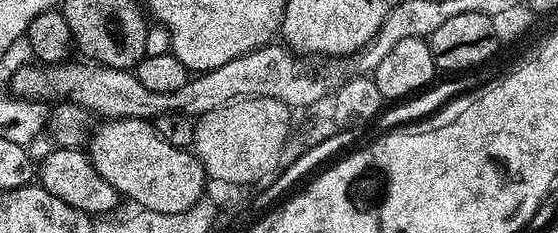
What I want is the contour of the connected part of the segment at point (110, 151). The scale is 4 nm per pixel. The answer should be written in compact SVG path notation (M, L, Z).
M114 118L105 120L92 131L87 143L87 153L94 168L117 190L118 195L138 202L142 211L154 210L159 213L185 213L206 193L207 175L196 153L176 150L163 136L159 136L156 125L144 118Z

